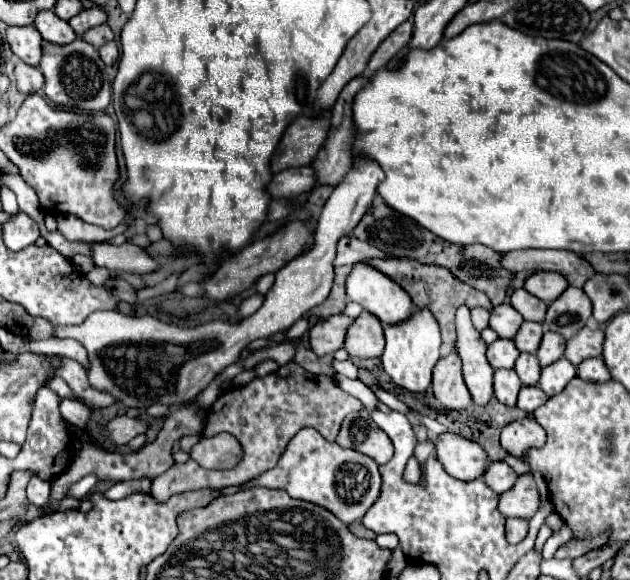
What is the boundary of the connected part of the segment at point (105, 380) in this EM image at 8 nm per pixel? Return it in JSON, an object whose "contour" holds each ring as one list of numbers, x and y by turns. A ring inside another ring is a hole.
{"contour":[[356,160,342,184,334,188,314,232,314,248,298,258,290,260,276,272,276,282,268,290,260,310,238,324,206,322,200,326,176,326,162,322,154,316,124,316,120,312,94,312,82,326,54,326,56,338,74,338,86,350,90,358,88,378,98,390,114,394,128,408,148,408,152,404,182,404,200,394,218,372,234,364,242,348,254,338,268,338,276,332,288,330,302,314,322,304,332,288,336,240,350,236,356,224,376,196,376,186,384,180,382,168,372,160],[148,338,162,338,162,350,158,352]]}

